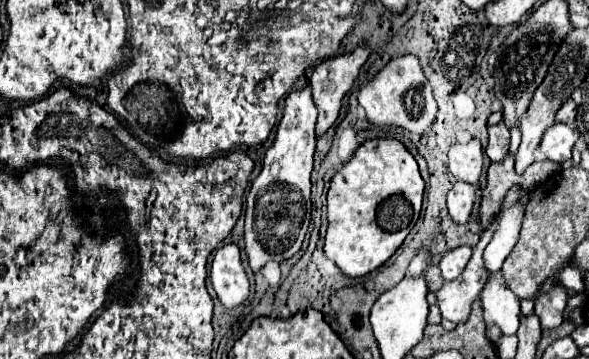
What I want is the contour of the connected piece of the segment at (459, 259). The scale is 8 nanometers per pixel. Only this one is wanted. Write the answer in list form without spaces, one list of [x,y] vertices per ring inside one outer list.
[[[458,247],[458,249],[450,251],[450,253],[446,253],[442,257],[442,261],[440,261],[440,271],[442,271],[444,281],[456,279],[464,271],[466,263],[470,261],[470,255],[472,255],[470,247]]]

